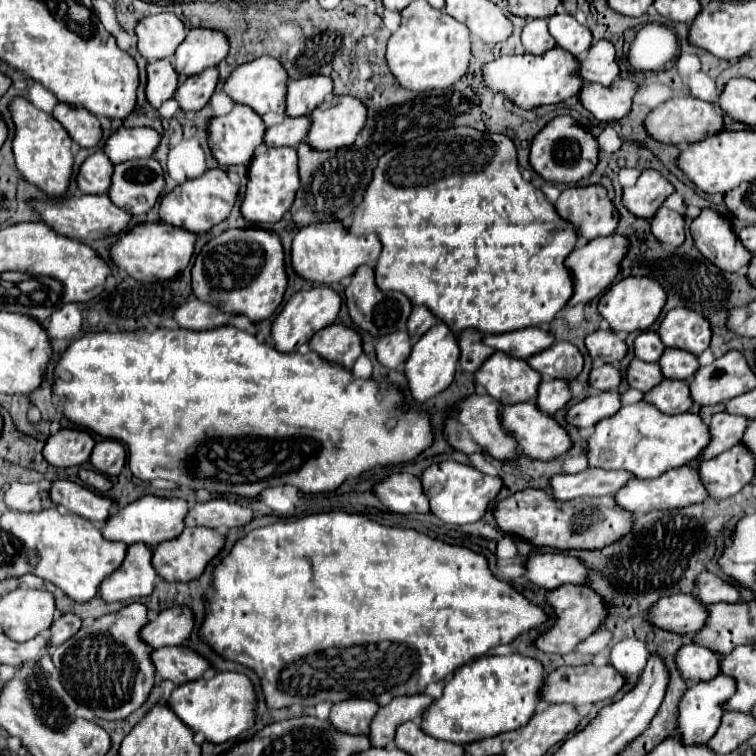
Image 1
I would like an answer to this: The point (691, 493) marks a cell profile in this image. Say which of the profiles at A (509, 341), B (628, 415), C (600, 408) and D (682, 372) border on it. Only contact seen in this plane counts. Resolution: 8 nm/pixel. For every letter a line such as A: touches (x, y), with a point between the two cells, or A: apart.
A: apart
B: touches (660, 473)
C: apart
D: apart

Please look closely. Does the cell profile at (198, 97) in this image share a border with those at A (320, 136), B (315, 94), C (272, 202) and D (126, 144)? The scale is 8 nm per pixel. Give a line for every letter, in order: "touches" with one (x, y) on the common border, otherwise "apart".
A: apart
B: apart
C: apart
D: apart

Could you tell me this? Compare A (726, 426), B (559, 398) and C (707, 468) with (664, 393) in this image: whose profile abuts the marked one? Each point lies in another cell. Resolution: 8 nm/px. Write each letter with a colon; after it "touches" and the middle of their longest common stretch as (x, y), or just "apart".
A: apart
B: apart
C: apart

